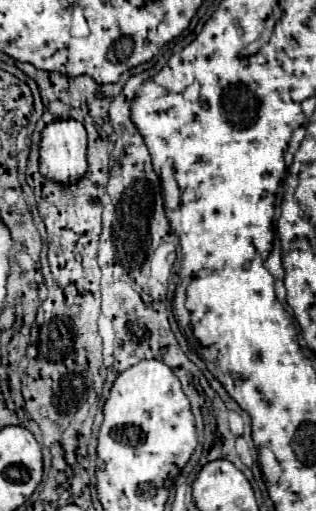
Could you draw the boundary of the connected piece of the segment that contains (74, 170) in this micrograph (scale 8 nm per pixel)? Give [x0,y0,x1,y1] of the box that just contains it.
[39,120,87,186]

